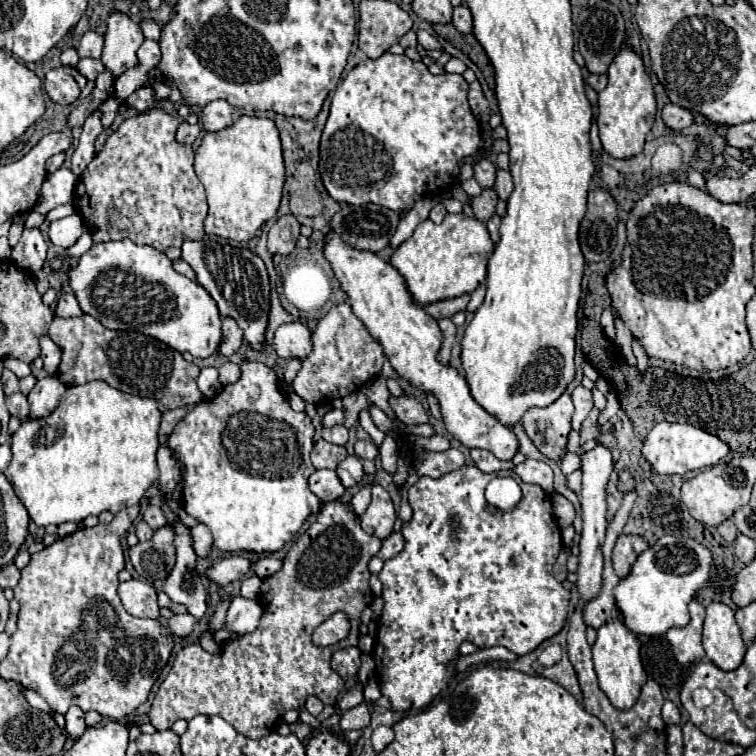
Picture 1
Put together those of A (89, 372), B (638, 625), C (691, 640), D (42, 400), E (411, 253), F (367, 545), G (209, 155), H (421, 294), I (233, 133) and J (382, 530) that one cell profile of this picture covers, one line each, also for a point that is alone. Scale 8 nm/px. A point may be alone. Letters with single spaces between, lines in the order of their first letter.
A
B
C
D
E H
F
G I
J

